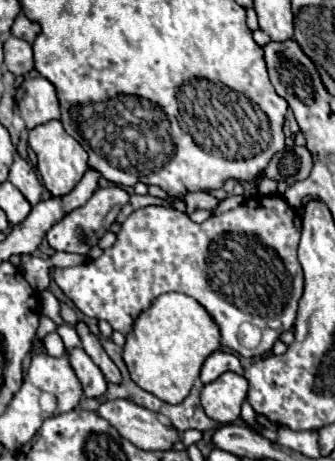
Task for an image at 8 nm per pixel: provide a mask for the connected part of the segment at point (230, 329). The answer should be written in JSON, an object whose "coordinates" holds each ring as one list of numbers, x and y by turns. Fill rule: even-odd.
{"coordinates":[[254,194,246,198,240,206,210,216,202,224,190,220,188,214,178,212,166,206,146,206,134,210,120,232,116,234,114,246,102,252,100,258,86,260,84,266,74,268,56,268,54,280,60,290,74,302,74,306,90,316,106,320,114,330,126,334,130,332,134,318,140,310,148,308,150,302,164,292,182,292,196,298,198,304,206,308,206,312,214,318,222,344,232,352,252,358,262,356,272,350,272,344,280,338,284,330,294,328,298,300,302,296,304,274,298,262,296,250,300,242,300,228,294,222,296,210,282,196,264,196],[242,322,252,322,262,330,262,342,258,348,248,350,238,342,238,328]]}

